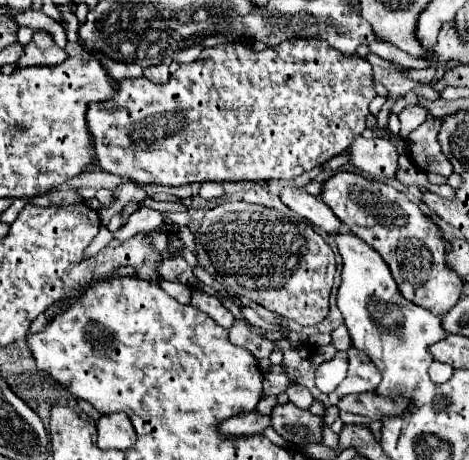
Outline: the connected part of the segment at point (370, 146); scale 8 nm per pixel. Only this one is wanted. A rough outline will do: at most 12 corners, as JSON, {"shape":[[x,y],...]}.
{"shape":[[358,137],[352,163],[372,177],[394,177],[398,151],[386,139]]}

